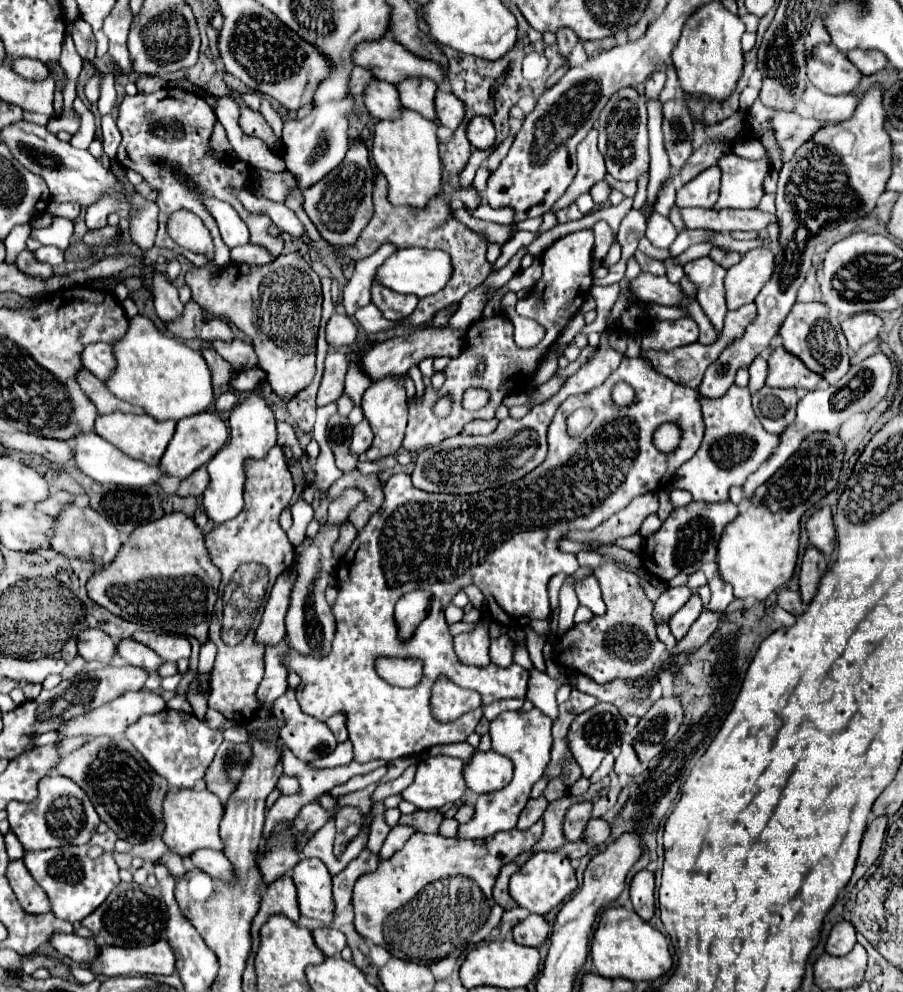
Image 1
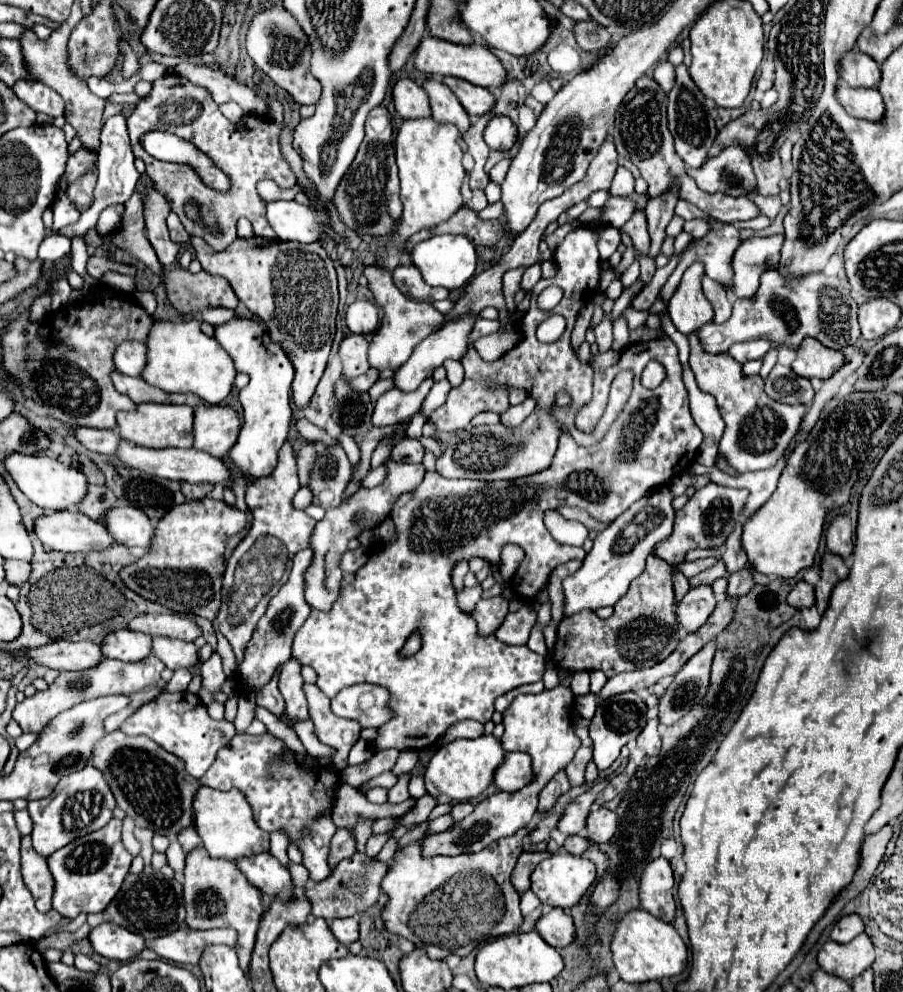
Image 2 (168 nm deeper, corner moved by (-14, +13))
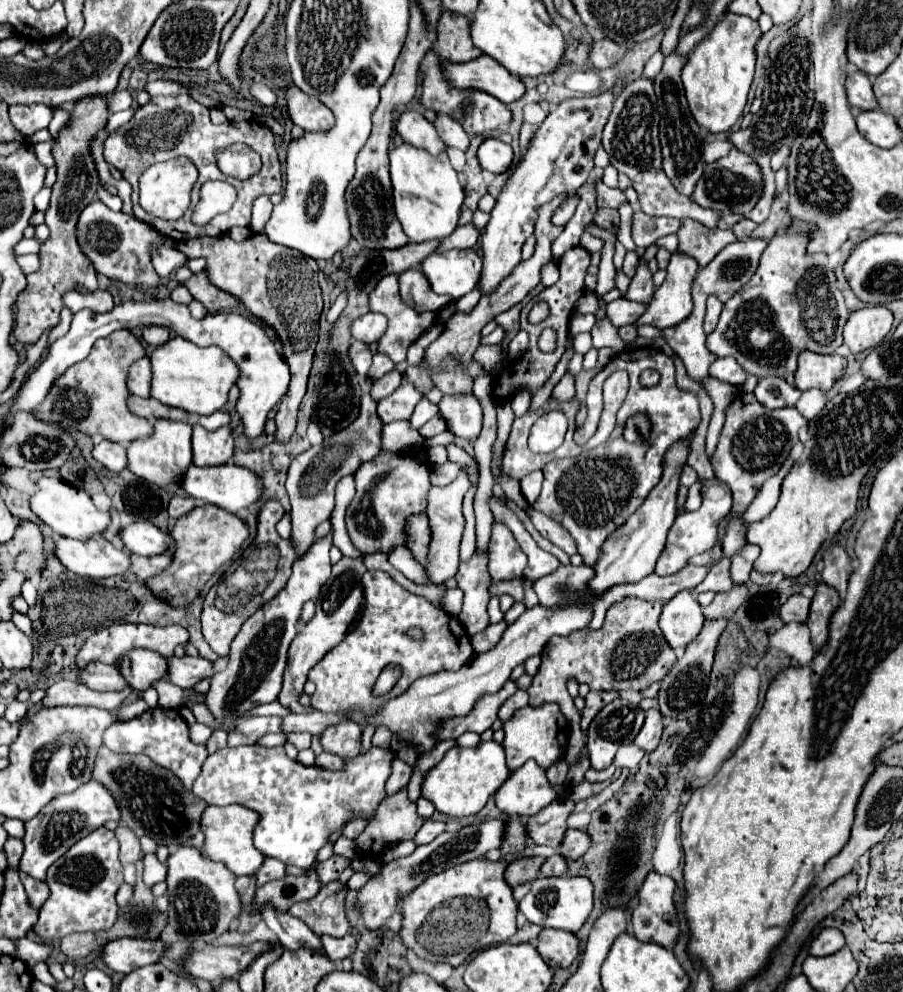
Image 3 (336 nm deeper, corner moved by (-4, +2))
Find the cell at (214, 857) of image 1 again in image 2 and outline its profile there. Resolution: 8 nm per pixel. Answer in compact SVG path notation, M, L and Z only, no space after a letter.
M270 853L252 855L250 859L240 859L234 863L238 863L238 867L242 867L242 873L262 893L266 893L270 897L280 897L284 901L294 899L294 889L292 889L288 869L282 867Z

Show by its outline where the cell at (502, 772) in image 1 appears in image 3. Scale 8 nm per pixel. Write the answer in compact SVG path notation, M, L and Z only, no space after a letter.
M528 760L524 766L510 772L508 782L496 792L496 806L510 818L534 816L544 806L562 796L562 788L550 786L546 772Z

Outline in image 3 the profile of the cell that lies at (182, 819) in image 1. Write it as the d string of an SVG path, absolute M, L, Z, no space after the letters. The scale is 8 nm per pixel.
M208 806L202 814L202 824L200 824L200 830L206 836L202 846L204 858L210 858L214 862L224 862L224 866L228 866L228 870L232 870L232 874L236 876L254 874L264 860L264 854L260 854L260 850L256 850L252 844L252 828L256 820L258 814L244 806L226 806L226 808Z

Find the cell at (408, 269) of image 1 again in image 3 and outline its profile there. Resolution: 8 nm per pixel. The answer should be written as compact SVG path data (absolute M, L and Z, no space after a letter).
M446 250L424 258L420 270L436 294L448 294L458 300L476 286L482 260L474 250Z

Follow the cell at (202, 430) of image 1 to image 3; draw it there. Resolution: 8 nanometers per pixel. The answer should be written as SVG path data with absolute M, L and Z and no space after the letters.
M194 426L192 430L192 454L196 466L220 466L226 464L234 454L230 428L220 428L214 432Z

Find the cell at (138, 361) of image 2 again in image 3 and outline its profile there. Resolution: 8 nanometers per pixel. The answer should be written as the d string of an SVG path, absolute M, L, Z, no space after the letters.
M144 356L144 358L136 360L128 370L128 390L130 390L130 394L144 396L144 398L150 396L150 378L152 378L150 360Z

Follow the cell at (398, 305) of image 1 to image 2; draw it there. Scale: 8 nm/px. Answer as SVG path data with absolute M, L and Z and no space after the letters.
M400 265L392 271L394 275L394 283L396 287L410 299L416 299L416 301L438 301L438 299L446 299L450 295L450 289L446 287L430 287L418 267L414 265Z

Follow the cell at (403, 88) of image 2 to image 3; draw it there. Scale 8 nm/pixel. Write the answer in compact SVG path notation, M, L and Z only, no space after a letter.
M406 110L400 114L400 118L396 120L396 134L404 142L420 146L430 154L440 154L446 148L444 142L438 138L434 126L416 110Z

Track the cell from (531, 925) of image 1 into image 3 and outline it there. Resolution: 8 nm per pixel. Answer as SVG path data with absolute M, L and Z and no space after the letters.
M544 928L538 934L538 944L536 950L542 954L544 962L552 968L568 968L578 952L580 952L580 942L574 934L568 934L564 930L552 930Z

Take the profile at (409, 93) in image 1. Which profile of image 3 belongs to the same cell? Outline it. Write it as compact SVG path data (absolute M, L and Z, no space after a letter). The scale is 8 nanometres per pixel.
M436 114L432 124L434 124L436 132L440 134L440 138L446 146L452 146L452 148L458 148L458 150L468 148L470 136L464 132L464 128L454 118L448 118L446 114Z

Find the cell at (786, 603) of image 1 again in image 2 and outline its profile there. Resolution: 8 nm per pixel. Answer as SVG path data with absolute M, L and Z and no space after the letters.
M798 581L794 585L794 589L788 593L788 603L794 609L802 609L802 607L812 607L814 605L814 587L806 581Z

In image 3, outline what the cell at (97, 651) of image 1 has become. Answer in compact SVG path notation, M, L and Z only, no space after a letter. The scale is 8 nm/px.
M130 650L118 670L134 690L148 690L152 682L166 676L166 660L152 650Z

